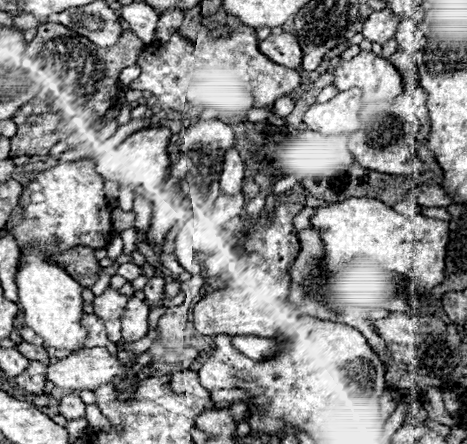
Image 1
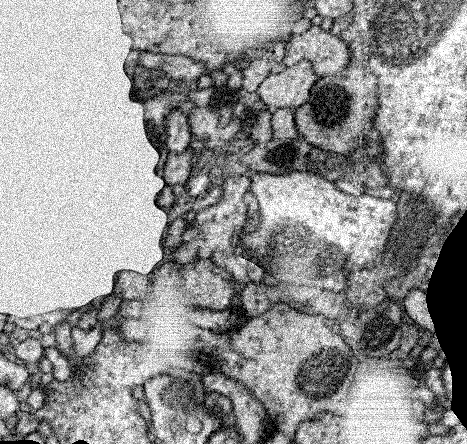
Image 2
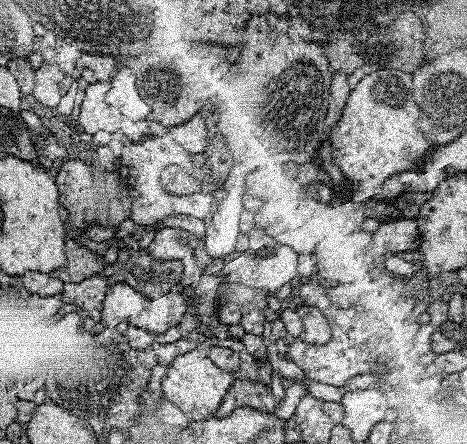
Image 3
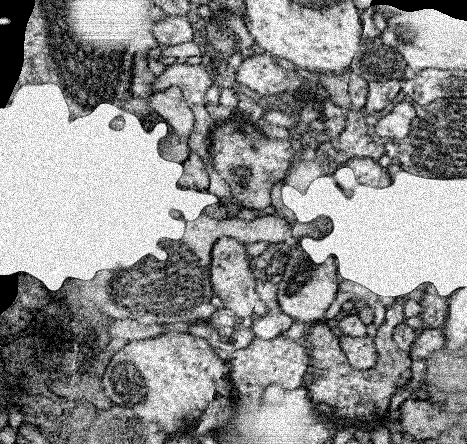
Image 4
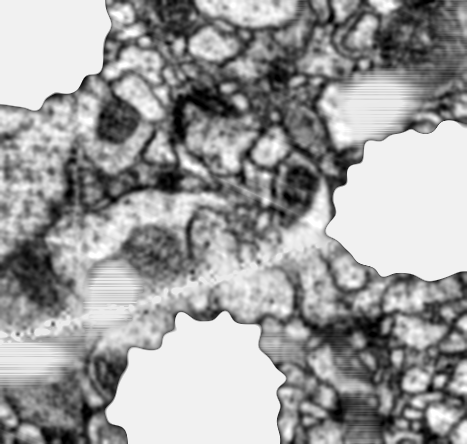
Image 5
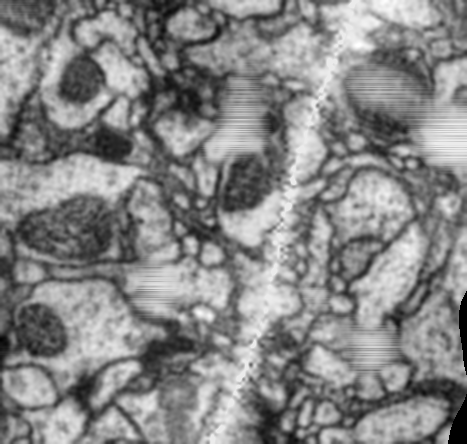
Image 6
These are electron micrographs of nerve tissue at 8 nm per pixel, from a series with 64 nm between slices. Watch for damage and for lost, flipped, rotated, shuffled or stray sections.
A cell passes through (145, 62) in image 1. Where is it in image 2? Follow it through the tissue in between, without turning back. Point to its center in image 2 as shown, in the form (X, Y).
(178, 25)

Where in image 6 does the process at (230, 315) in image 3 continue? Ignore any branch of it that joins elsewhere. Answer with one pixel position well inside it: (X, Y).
(306, 193)

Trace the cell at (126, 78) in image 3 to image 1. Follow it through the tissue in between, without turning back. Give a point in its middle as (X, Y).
(340, 116)

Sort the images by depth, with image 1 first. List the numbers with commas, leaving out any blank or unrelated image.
1, 2, 6, 5, 4, 3

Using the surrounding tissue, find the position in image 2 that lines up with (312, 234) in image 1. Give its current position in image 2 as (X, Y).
(257, 208)

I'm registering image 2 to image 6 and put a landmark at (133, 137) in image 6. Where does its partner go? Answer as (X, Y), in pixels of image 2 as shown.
(259, 144)

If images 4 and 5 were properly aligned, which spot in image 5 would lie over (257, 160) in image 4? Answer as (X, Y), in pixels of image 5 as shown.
(221, 129)

